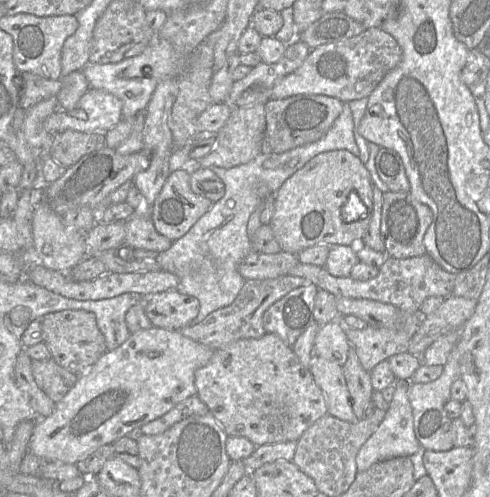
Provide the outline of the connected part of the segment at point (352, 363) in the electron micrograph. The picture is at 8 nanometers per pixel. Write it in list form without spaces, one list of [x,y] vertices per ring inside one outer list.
[[[352,346],[342,369],[349,390],[353,412],[360,420],[364,418],[365,407],[370,402],[374,391],[371,383],[371,373],[362,367]]]

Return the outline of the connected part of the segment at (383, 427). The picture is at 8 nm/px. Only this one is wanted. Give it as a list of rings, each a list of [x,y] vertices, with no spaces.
[[[410,380],[396,381],[395,394],[386,411],[384,419],[376,431],[362,445],[356,456],[356,466],[358,472],[367,470],[379,461],[395,457],[409,457],[416,453],[421,447],[414,433],[413,414],[408,396],[410,384]]]

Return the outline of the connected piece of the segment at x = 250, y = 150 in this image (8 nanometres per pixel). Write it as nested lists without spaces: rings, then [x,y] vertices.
[[[255,104],[247,107],[234,108],[234,111],[223,127],[223,129],[217,134],[217,144],[215,148],[205,157],[199,159],[197,162],[197,166],[194,167],[223,167],[223,168],[231,168],[237,165],[245,164],[253,160],[259,154],[262,153],[261,146],[266,129],[266,117],[265,117],[265,105],[264,104]]]

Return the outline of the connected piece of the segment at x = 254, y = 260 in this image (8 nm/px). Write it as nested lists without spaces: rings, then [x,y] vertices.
[[[252,250],[238,264],[238,272],[246,280],[276,278],[290,274],[299,262],[298,255],[294,253],[265,254]]]

